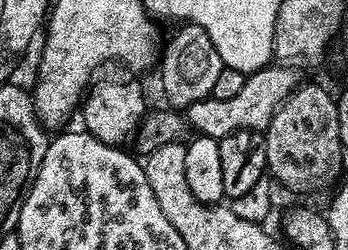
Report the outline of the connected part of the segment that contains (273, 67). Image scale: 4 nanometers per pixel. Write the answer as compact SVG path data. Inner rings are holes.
M271 62L258 72L248 73L239 94L232 98L215 98L211 95L184 109L183 117L196 135L210 136L218 142L227 134L235 134L239 130L260 132L269 127L271 118L280 110L281 103L299 86L297 76L298 69L290 68L288 64Z

